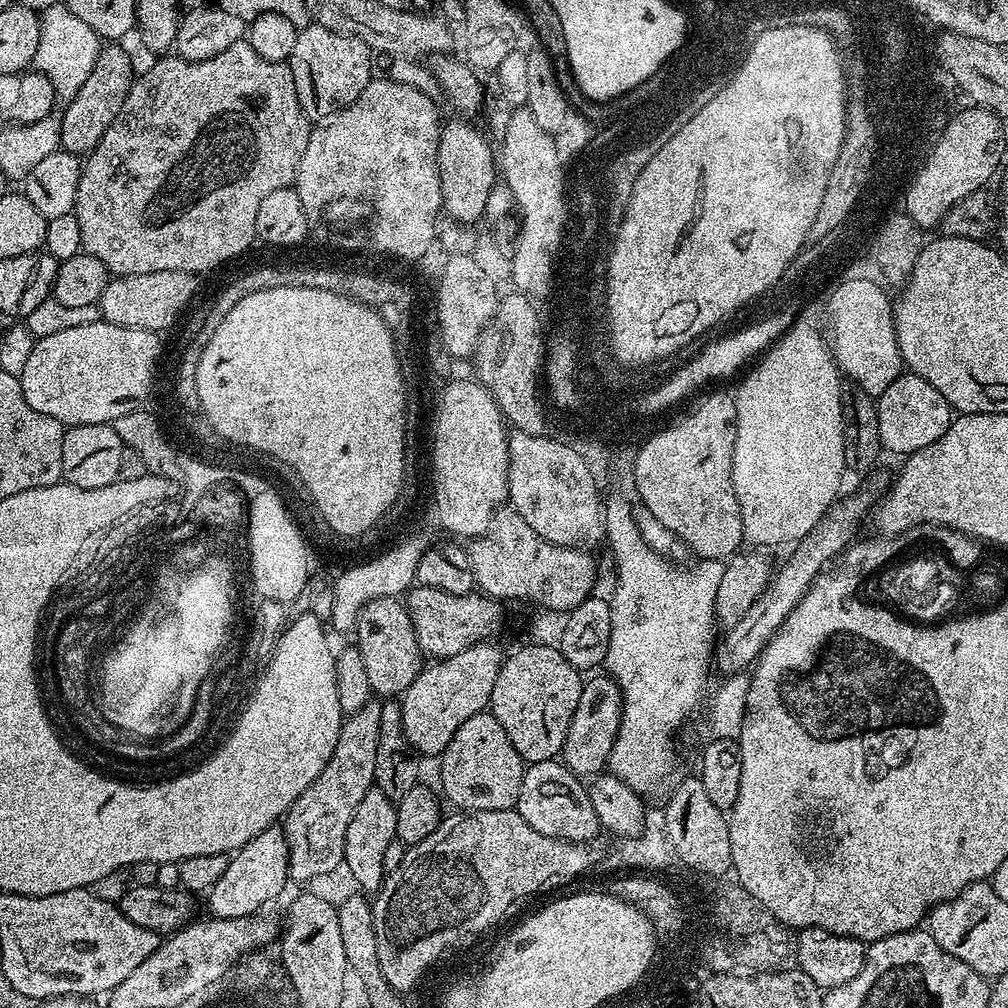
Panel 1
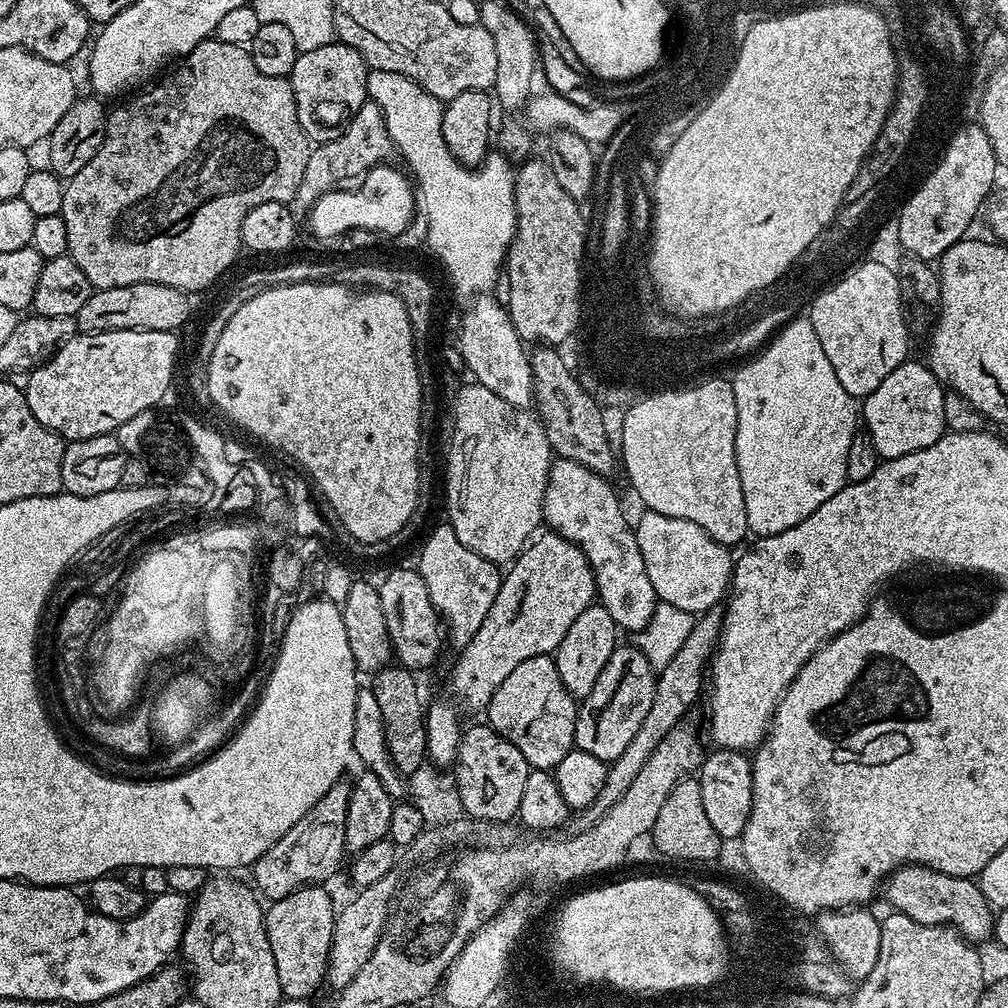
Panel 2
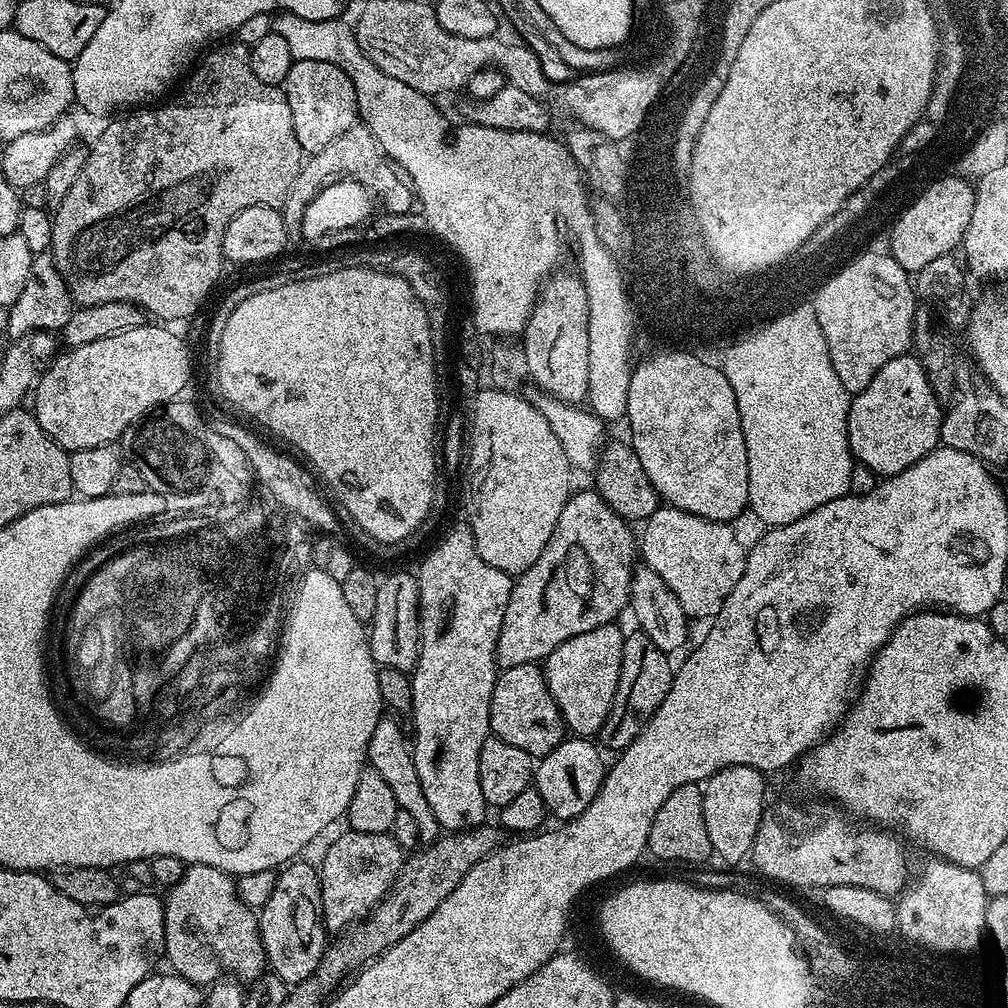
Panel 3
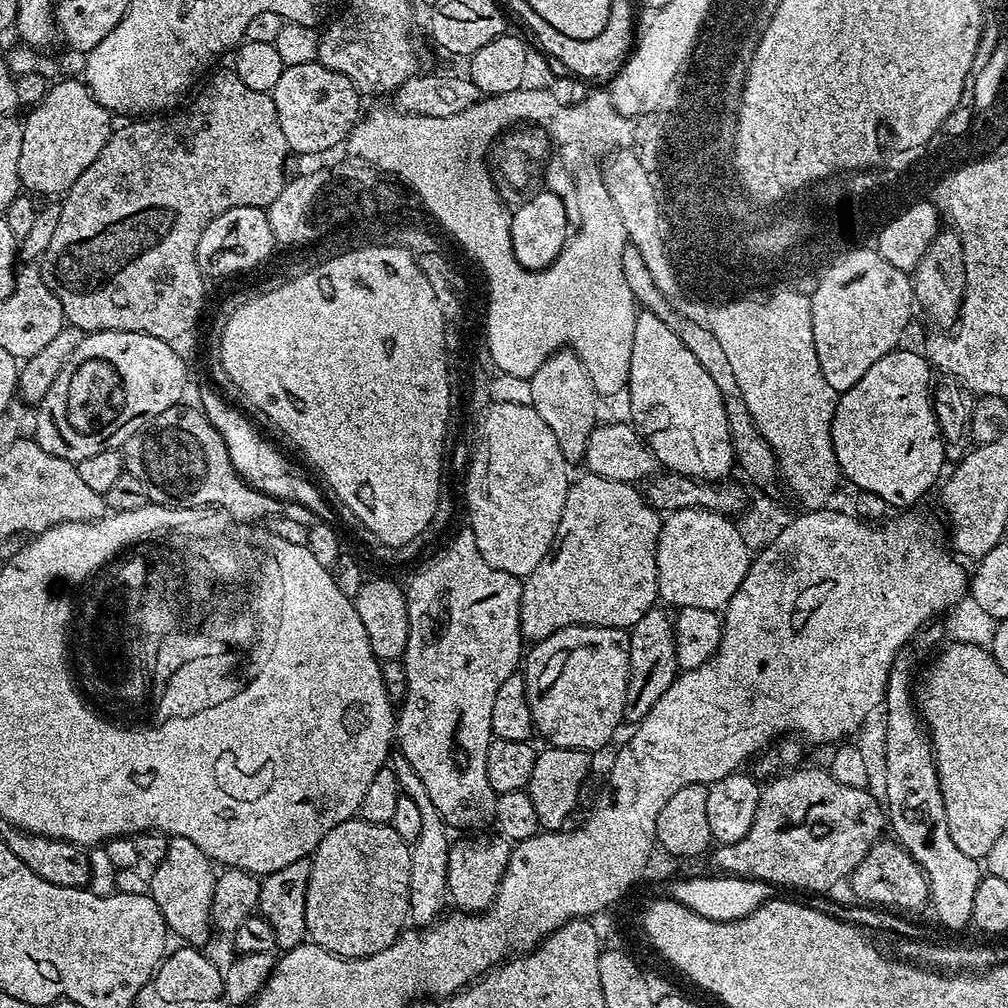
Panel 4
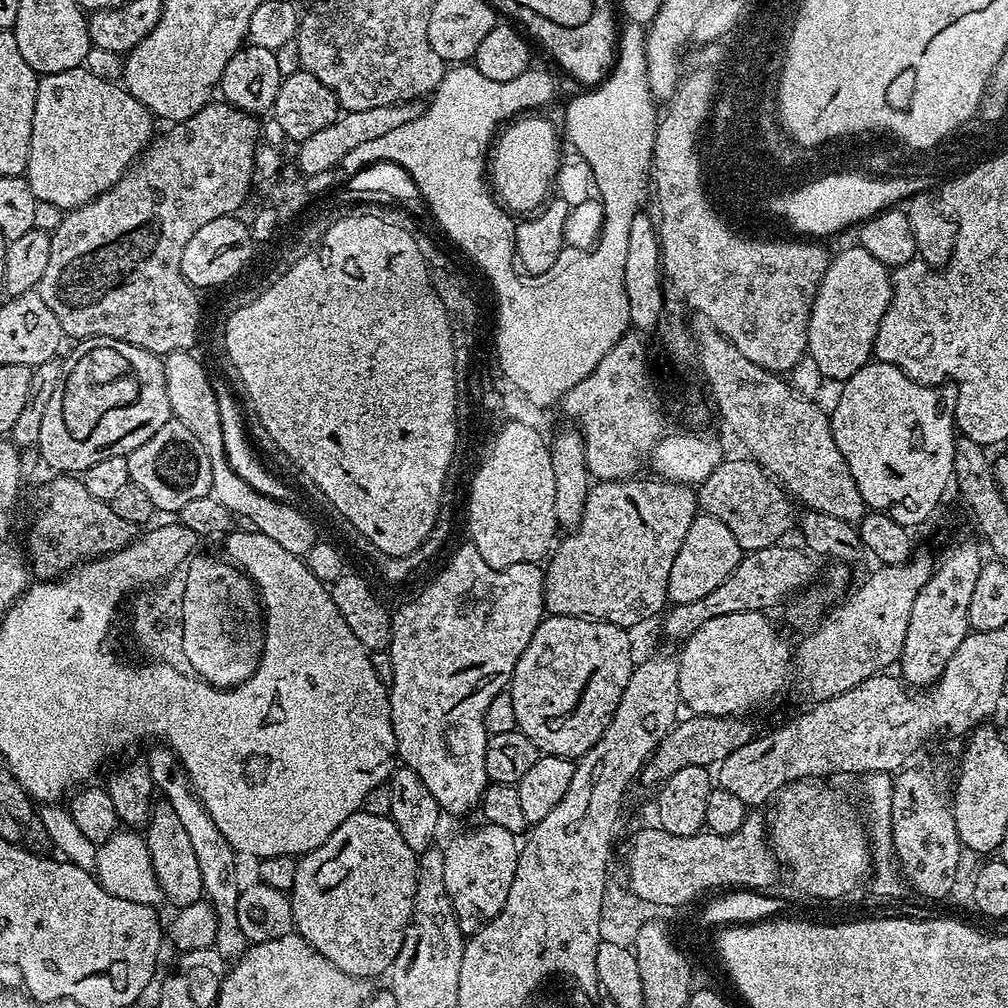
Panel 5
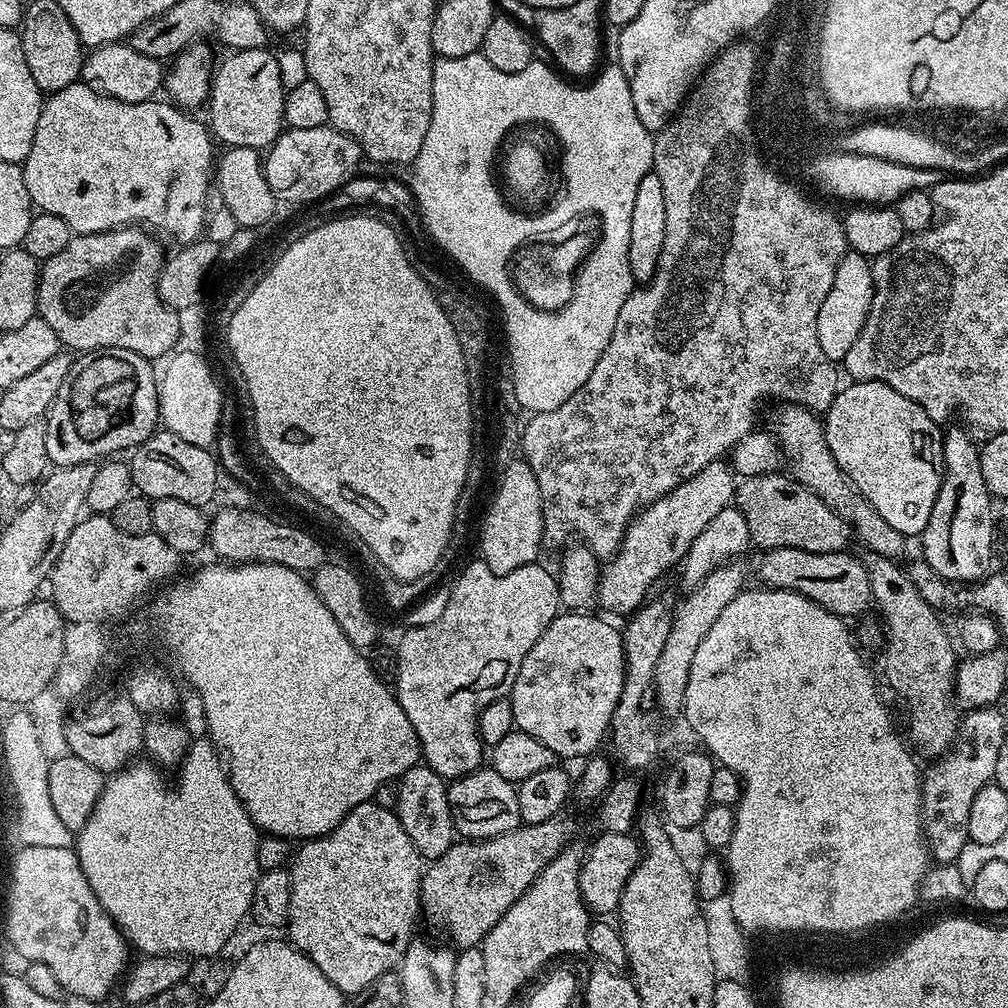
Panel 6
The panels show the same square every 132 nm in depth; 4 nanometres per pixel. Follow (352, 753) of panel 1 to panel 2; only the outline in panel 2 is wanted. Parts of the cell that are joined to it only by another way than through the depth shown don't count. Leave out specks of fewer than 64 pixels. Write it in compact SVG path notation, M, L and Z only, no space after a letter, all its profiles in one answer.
M344 778L330 786L330 790L322 794L322 798L318 798L318 802L314 802L314 806L310 806L310 810L306 810L306 814L302 814L302 818L298 818L298 822L294 822L294 826L290 826L290 830L286 830L278 842L274 842L274 846L270 846L262 858L250 865L251 883L265 901L286 898L304 885L323 885L324 880L330 879L339 870L344 856L346 860L346 810L351 793L351 783Z

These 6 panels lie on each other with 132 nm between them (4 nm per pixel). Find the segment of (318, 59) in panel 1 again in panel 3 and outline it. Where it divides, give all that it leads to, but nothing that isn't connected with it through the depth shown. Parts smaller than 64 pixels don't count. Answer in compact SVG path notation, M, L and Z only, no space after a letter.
M293 60L290 74L286 74L282 85L290 102L290 115L294 117L294 134L306 154L330 146L350 126L357 123L358 109L356 91L350 78L338 66L330 62Z

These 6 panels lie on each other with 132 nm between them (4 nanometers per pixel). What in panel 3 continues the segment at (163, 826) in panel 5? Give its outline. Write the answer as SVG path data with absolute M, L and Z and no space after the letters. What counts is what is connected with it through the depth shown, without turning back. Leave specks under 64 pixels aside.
M190 864L187 865L179 882L173 888L167 889L166 895L163 897L164 901L164 950L163 955L168 956L168 960L172 963L171 971L182 978L189 980L192 984L197 986L211 986L221 979L223 968L229 968L231 975L240 982L251 982L265 971L266 961L263 950L263 942L260 937L259 919L257 913L253 909L248 908L241 902L240 895L236 892L236 880L229 876L227 872L218 870L214 866L206 866L205 864Z

